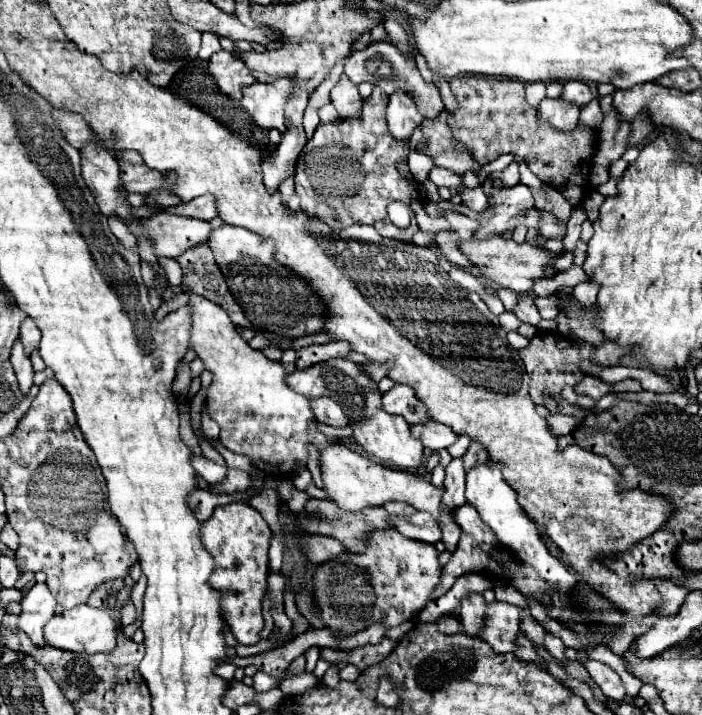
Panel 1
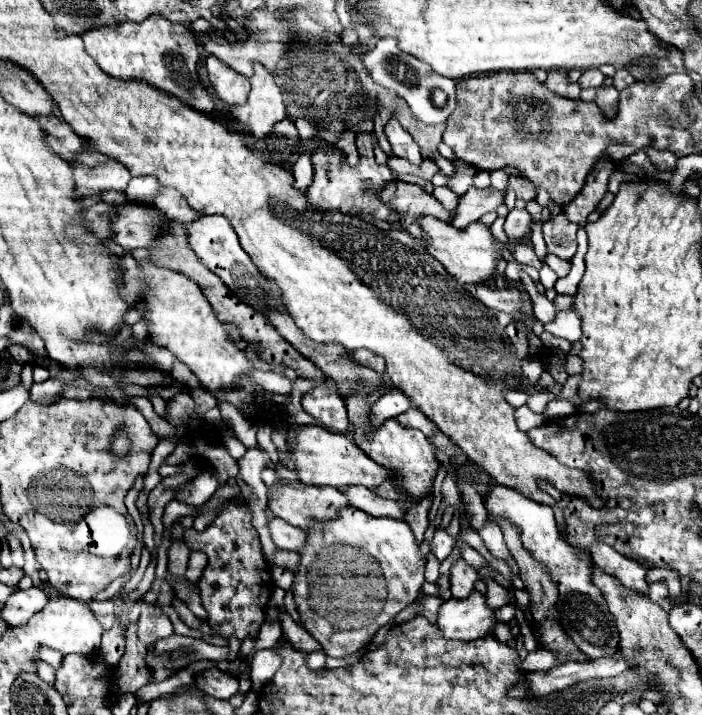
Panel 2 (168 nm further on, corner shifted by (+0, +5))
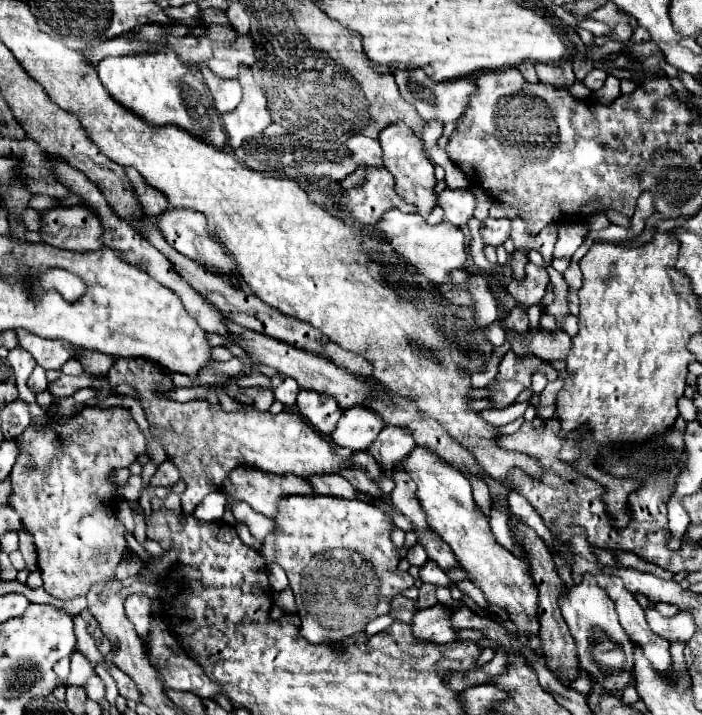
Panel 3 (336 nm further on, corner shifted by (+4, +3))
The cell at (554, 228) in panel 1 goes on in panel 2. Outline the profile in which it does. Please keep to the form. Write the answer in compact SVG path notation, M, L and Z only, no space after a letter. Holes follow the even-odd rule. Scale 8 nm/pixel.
M513 208L509 214L507 214L507 220L505 220L505 234L509 236L509 240L519 240L519 238L525 238L525 234L529 232L529 226L533 224L533 218L531 214L523 208Z

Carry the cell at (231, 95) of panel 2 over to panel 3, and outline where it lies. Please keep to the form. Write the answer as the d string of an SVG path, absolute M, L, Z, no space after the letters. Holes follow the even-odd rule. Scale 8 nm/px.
M199 64L199 70L203 74L205 84L209 86L213 100L215 100L215 108L223 114L223 112L231 112L237 108L237 104L241 102L241 86L237 80L225 80L225 78L217 78L205 64Z

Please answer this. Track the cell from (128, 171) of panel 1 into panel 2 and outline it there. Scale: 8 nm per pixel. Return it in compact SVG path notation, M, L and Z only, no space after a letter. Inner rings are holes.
M87 148L83 156L79 156L79 164L73 164L73 168L77 182L75 192L79 192L79 198L107 190L125 192L129 184L129 170L123 168L121 162L109 158L107 154L101 154L99 150Z

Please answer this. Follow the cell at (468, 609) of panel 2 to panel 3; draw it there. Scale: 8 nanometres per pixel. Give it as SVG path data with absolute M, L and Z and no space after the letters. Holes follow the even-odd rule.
M441 604L419 610L411 622L413 636L421 642L433 642L433 644L447 644L455 640L457 630L451 628L451 614L453 610Z

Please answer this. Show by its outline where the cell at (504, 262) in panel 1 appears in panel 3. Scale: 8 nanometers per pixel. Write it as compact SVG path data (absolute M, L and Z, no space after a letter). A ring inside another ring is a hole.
M391 208L375 224L375 230L379 232L379 236L393 242L393 250L399 256L403 256L409 266L421 272L433 286L441 286L449 282L451 270L463 268L467 262L467 248L463 242L463 232L455 226L447 226L447 222L429 226L419 214L403 214L397 208Z

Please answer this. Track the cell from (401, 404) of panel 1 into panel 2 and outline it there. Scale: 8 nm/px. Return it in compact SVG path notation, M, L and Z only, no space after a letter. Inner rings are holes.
M391 386L391 390L387 390L375 404L371 410L371 420L373 426L375 424L383 424L383 420L387 418L397 418L399 414L407 412L413 406L413 402L409 400L409 396L405 396L399 388Z

